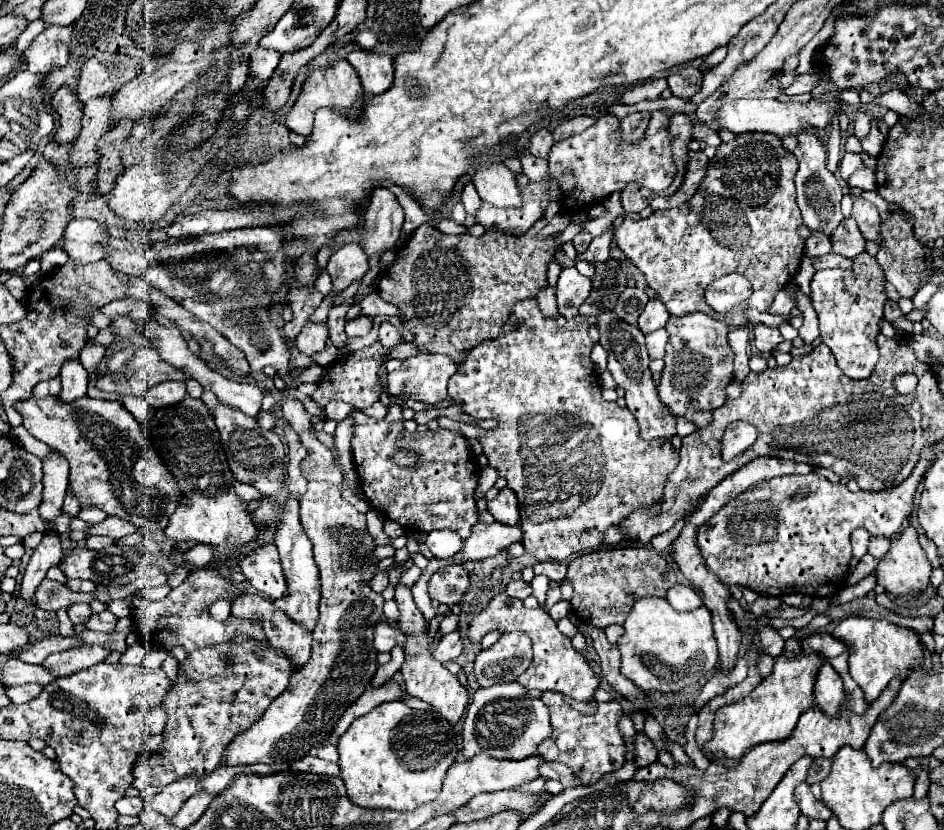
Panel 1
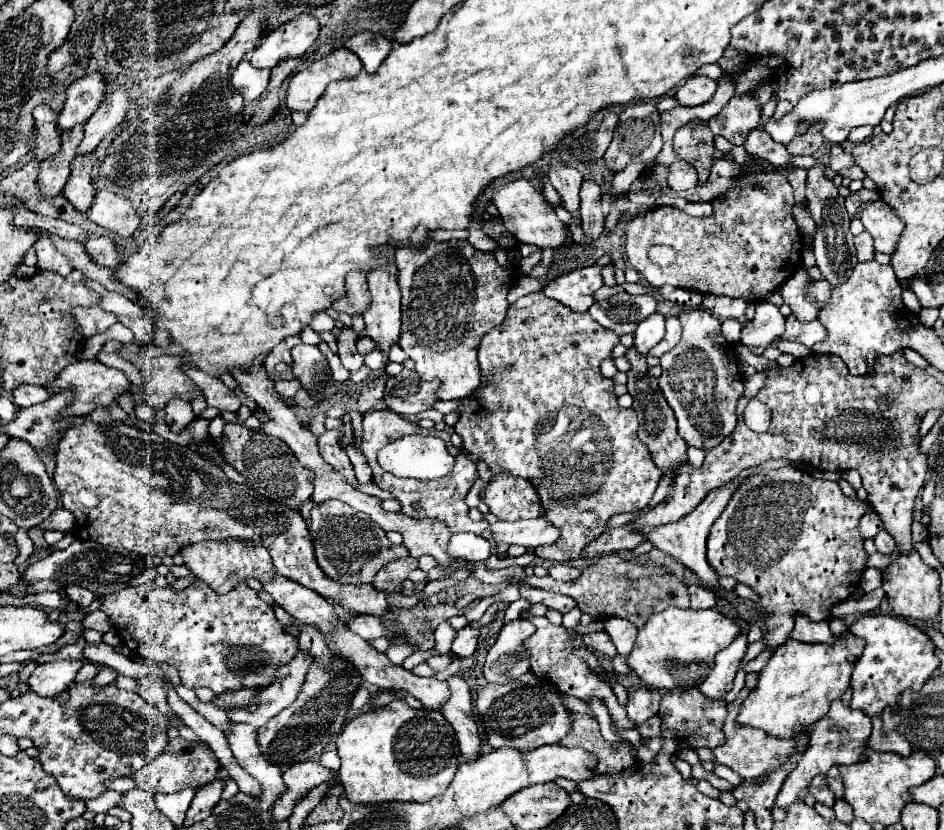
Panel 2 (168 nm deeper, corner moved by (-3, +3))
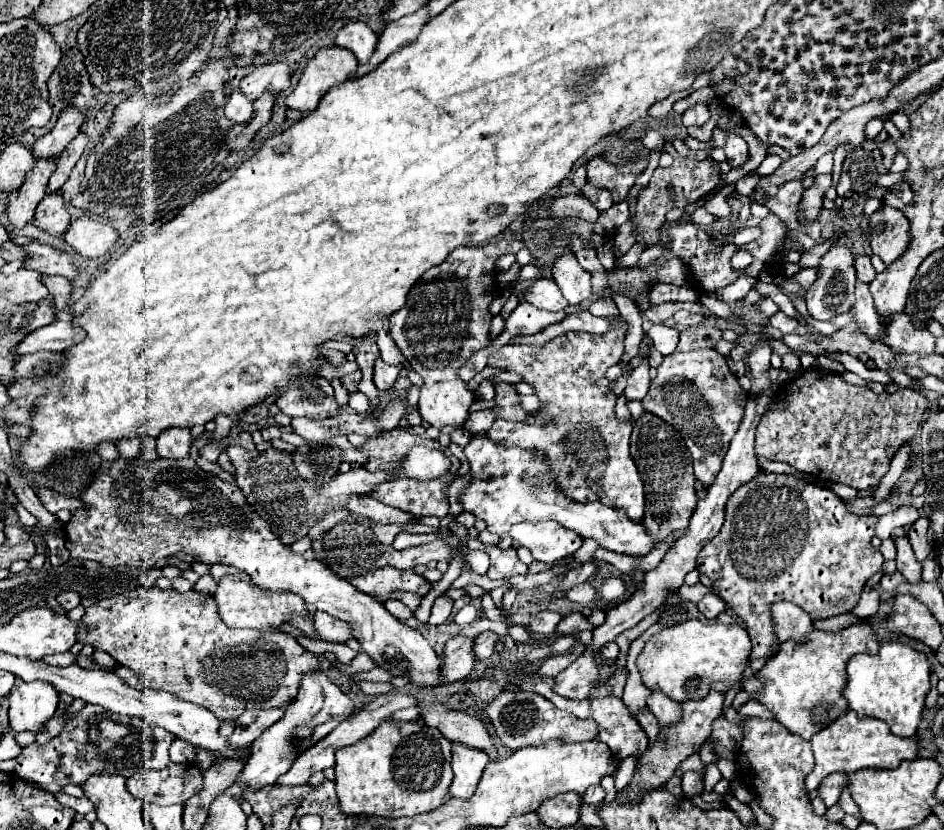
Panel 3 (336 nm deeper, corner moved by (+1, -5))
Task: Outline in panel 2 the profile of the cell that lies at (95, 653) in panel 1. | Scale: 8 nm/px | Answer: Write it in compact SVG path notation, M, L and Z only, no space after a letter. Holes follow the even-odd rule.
M53 661L35 667L29 677L29 689L39 697L55 697L63 693L71 679L75 679L75 671L81 667L81 661Z

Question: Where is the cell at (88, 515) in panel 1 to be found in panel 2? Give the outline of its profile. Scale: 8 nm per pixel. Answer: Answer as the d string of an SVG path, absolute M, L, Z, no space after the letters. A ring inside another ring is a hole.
M60 508L54 510L48 519L30 530L42 530L43 532L47 530L69 531L73 525L75 525L75 516L69 510Z

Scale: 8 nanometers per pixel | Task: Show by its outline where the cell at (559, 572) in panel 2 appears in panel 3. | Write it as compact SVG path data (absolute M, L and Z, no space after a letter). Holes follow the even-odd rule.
M587 581L587 583L579 585L579 587L573 587L565 597L567 597L569 601L575 601L575 603L581 603L581 605L587 605L587 603L591 603L591 601L595 599L595 595L597 595L597 589Z

